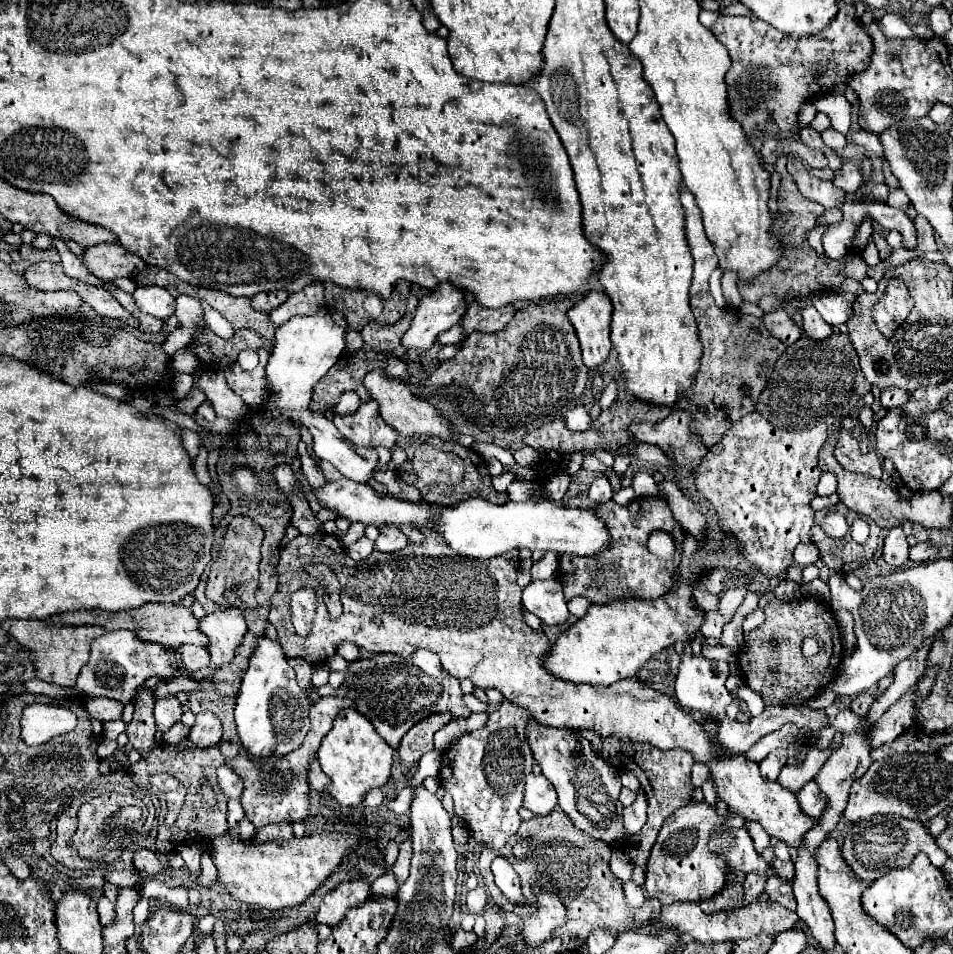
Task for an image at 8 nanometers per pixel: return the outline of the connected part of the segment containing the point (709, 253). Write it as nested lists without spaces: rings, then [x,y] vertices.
[[[682,189],[680,201],[686,211],[686,237],[688,237],[690,253],[694,257],[694,279],[692,279],[690,293],[698,295],[700,291],[710,291],[708,279],[710,279],[710,273],[718,267],[718,257],[714,253],[712,243],[708,241],[708,237],[704,233],[702,215],[694,201],[694,195],[688,189]]]

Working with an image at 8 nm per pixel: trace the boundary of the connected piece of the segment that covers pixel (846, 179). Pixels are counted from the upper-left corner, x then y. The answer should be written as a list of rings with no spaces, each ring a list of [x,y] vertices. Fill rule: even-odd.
[[[848,161],[842,165],[842,169],[838,169],[834,173],[834,181],[832,181],[836,187],[842,187],[844,191],[856,191],[860,185],[862,185],[862,173],[858,171],[858,167]]]

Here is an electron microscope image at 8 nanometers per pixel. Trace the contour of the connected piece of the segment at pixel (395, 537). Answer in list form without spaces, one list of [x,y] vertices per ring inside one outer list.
[[[384,525],[380,529],[380,537],[376,539],[376,549],[384,551],[384,553],[392,553],[392,551],[400,551],[408,545],[408,537],[396,527],[396,525]]]

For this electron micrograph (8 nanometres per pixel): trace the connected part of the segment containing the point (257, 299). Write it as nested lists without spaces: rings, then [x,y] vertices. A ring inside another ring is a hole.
[[[274,291],[274,293],[258,293],[252,297],[252,307],[256,311],[272,311],[278,305],[282,305],[288,299],[290,293],[286,291]]]

